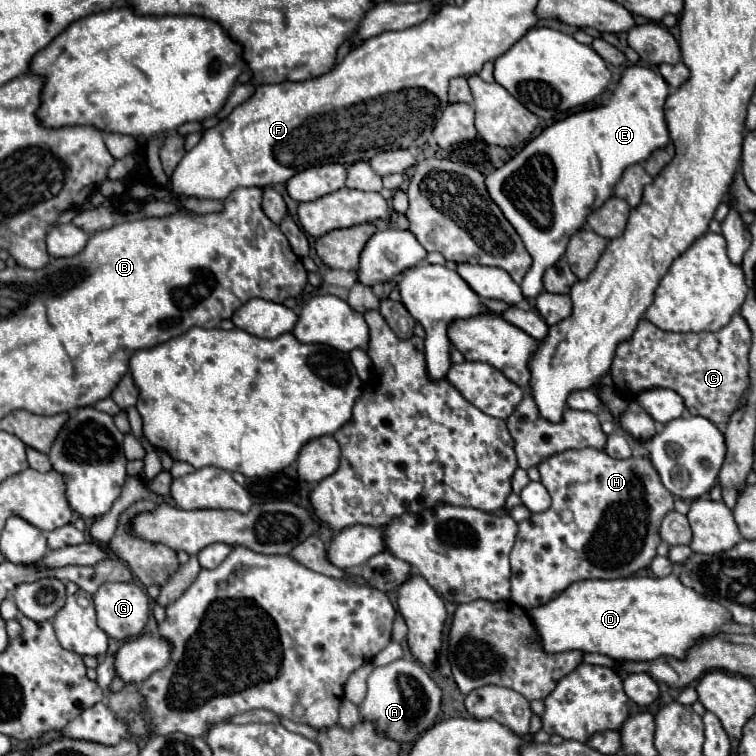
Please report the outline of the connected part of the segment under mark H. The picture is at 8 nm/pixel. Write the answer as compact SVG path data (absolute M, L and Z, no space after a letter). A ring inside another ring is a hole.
M570 449L548 457L538 465L542 485L552 497L552 507L532 515L518 527L516 545L510 553L512 563L512 601L526 611L536 609L558 597L570 583L584 579L618 579L648 567L660 545L658 527L666 513L674 509L672 493L662 485L648 455L614 459L600 449Z

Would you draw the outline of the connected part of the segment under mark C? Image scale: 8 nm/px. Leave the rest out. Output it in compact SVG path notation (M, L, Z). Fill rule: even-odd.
M740 313L716 333L670 333L642 319L630 341L616 349L612 361L612 381L618 391L640 395L646 389L672 389L682 399L690 415L710 419L716 427L726 427L730 415L738 409L742 393L750 387L748 351L752 331Z

